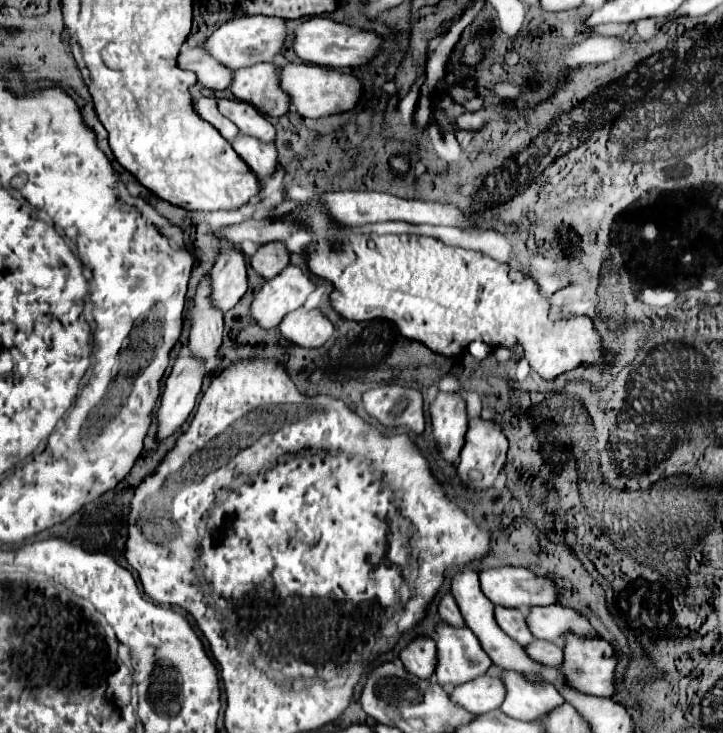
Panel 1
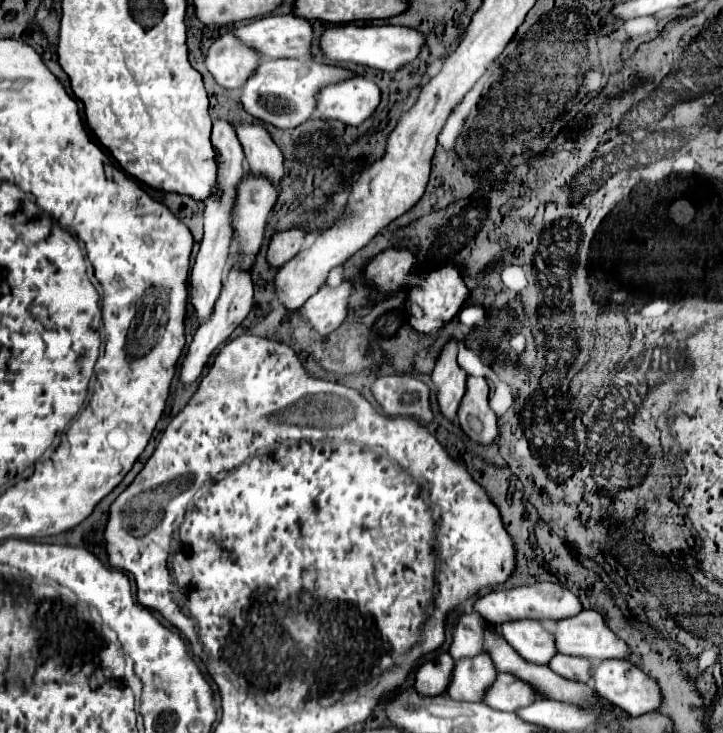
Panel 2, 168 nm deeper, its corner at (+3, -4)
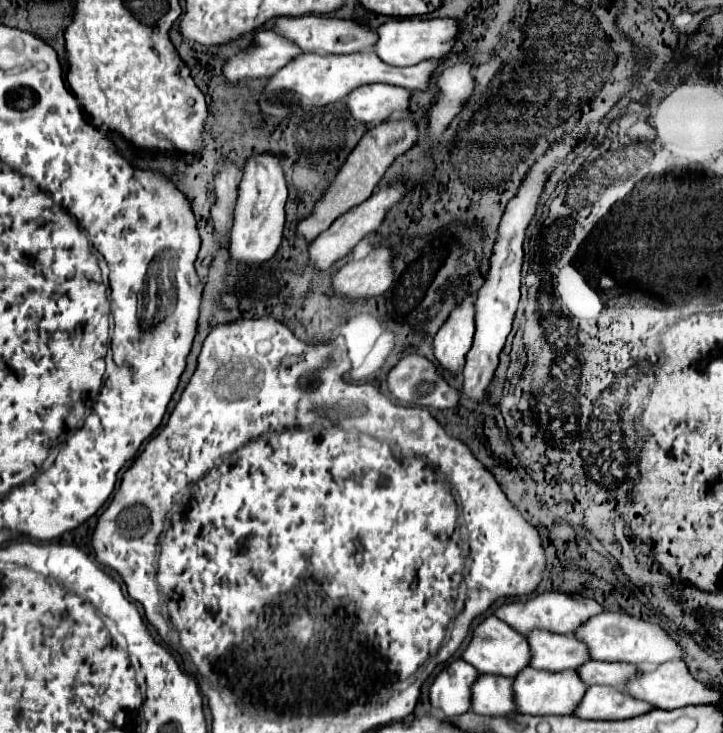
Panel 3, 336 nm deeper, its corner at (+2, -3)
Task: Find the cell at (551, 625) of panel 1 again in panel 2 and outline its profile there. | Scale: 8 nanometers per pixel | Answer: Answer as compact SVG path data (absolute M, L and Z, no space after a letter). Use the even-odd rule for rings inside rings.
M580 611L578 615L570 619L562 619L556 623L556 647L564 655L578 655L592 661L606 661L606 659L628 659L630 647L624 639L620 639L604 621L604 617L598 611Z

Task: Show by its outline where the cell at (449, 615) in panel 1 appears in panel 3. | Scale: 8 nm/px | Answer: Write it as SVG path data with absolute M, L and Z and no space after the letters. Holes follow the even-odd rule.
M487 616L477 628L473 630L473 636L463 652L463 660L475 666L481 674L501 674L513 678L519 670L523 670L529 664L529 644L523 634L515 632L511 626L507 626L503 620L497 616Z

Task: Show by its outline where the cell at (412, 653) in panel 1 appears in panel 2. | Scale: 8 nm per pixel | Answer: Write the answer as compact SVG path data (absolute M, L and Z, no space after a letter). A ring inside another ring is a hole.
M442 653L440 657L436 657L436 661L428 661L420 665L420 669L416 671L414 687L420 695L426 697L444 695L452 671L454 671L454 659L448 653Z

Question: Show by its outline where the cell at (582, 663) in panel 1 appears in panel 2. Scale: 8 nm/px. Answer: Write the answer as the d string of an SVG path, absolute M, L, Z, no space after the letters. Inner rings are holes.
M602 661L594 667L592 679L594 679L594 689L598 691L598 695L602 695L604 699L610 699L614 705L624 709L632 717L656 711L662 705L662 691L658 681L646 675L640 667L632 665L630 661Z

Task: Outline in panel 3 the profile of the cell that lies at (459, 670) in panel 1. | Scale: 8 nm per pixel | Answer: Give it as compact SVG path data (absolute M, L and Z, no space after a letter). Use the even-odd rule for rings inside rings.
M479 674L471 686L471 710L485 716L515 714L513 704L513 678L503 678L497 674Z

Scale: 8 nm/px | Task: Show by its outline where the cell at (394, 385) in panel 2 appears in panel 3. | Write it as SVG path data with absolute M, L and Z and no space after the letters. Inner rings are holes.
M417 354L405 356L403 360L399 360L399 364L395 368L389 370L389 374L387 374L387 388L401 404L407 404L407 406L423 406L423 408L445 410L445 408L455 406L457 400L459 400L459 392L455 388L451 388L441 378L437 368L427 358L421 358Z

